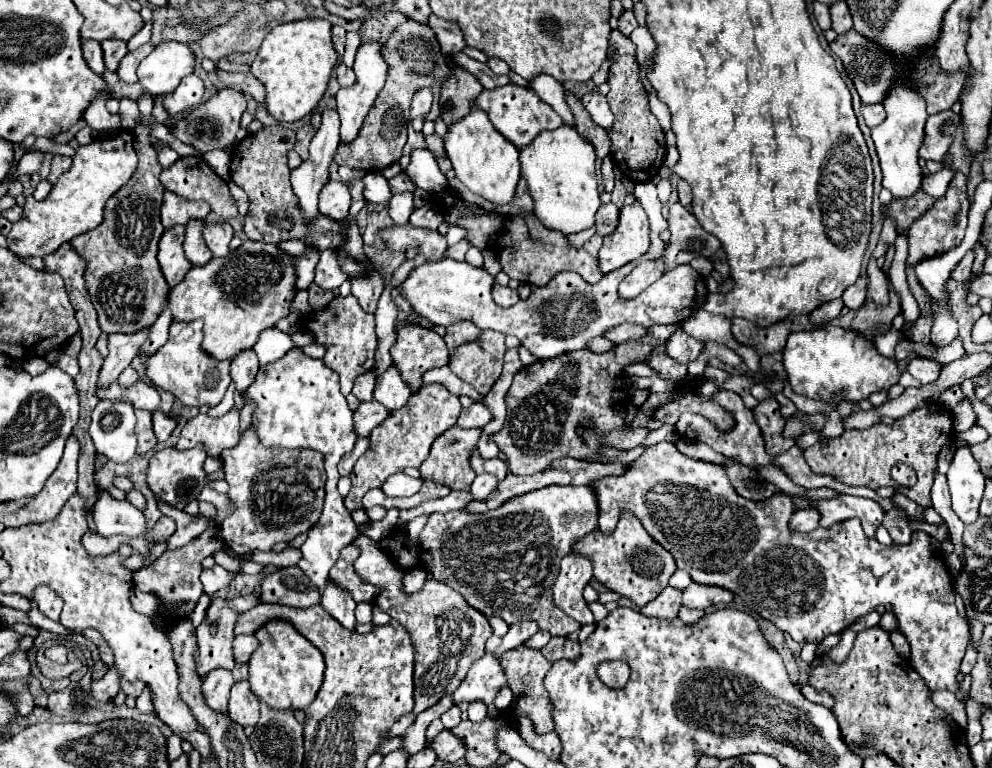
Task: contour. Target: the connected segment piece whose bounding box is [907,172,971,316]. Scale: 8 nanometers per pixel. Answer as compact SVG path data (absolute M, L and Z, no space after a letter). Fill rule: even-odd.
M957 172L955 178L951 180L947 192L943 198L937 200L937 204L933 204L933 208L921 216L921 220L917 220L917 224L913 224L913 228L909 230L909 258L907 258L907 280L909 280L909 286L911 286L911 292L915 296L915 300L919 302L919 308L921 308L921 314L927 316L931 312L929 308L929 298L927 298L927 292L923 290L923 286L917 282L911 266L917 264L919 260L923 258L929 258L929 256L935 256L935 254L941 254L941 252L947 252L955 246L961 244L963 236L965 236L965 228L967 228L967 212L969 212L969 194L967 194L967 176Z

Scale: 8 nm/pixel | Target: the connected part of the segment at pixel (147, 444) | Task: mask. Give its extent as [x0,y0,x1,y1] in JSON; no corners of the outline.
[135,410,157,454]

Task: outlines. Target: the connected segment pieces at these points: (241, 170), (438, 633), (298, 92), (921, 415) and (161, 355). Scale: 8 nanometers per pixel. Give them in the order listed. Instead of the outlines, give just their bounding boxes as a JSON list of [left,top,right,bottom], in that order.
[[231,126,341,252],[353,534,493,714],[251,18,339,122],[805,408,953,506],[147,320,231,406]]

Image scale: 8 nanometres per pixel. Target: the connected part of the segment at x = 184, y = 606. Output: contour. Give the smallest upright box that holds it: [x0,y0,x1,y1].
[133,526,225,618]

